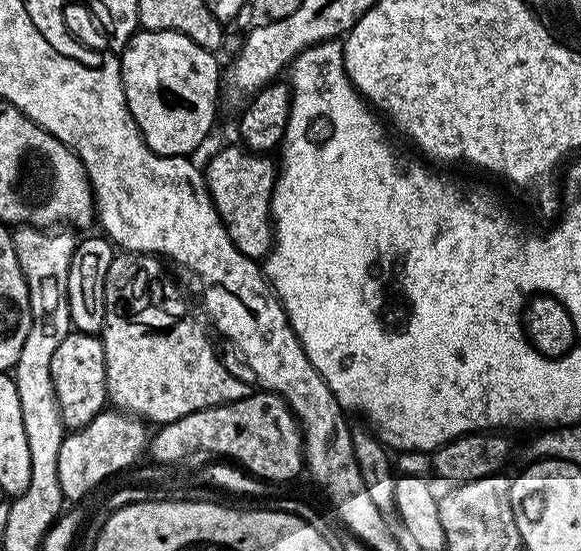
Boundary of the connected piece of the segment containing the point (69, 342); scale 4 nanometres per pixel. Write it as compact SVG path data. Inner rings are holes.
M72 332L61 340L53 352L53 388L61 408L61 420L68 431L83 430L108 405L107 377L105 376L105 348L102 337Z

